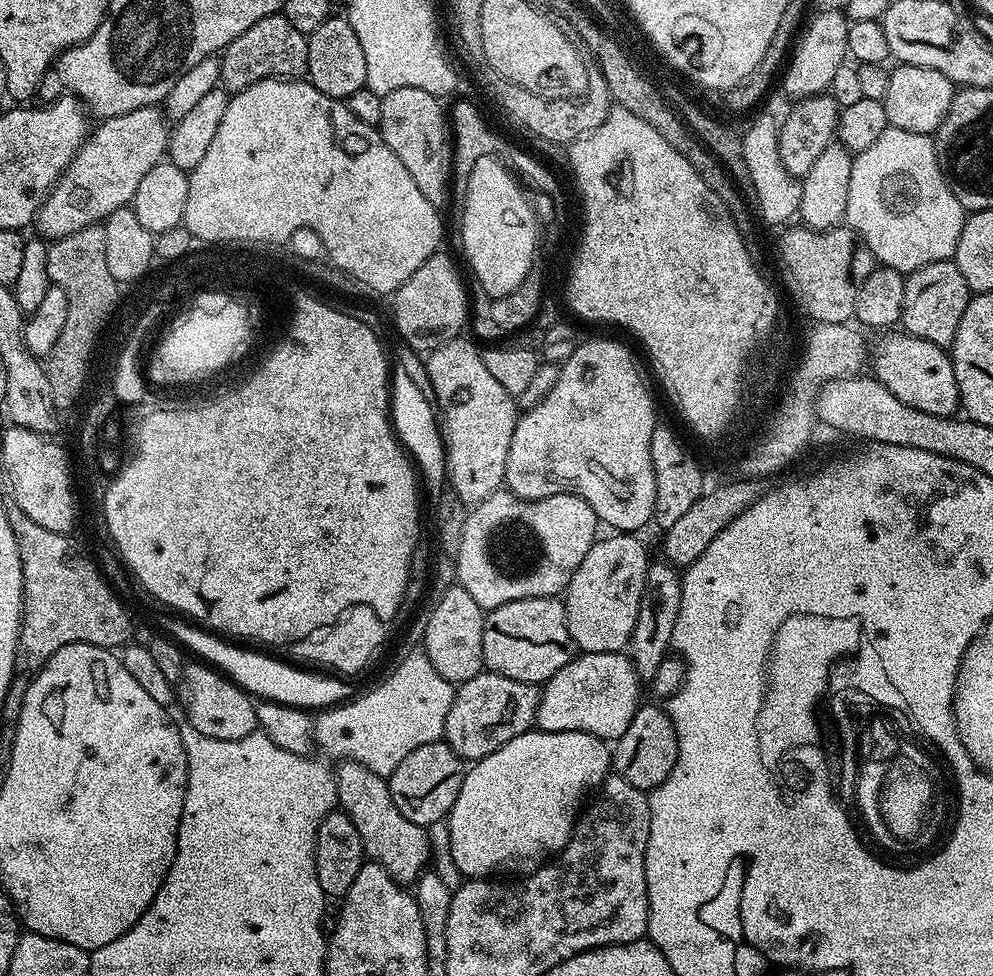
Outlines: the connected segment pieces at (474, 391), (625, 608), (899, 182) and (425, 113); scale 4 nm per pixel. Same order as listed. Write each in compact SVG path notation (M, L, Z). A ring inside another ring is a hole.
M464 339L447 340L427 353L427 387L442 417L446 476L450 482L452 479L451 491L464 505L475 506L504 484L506 458L510 454L510 442L518 419L518 404L487 372L481 349L471 339Z
M608 534L605 538L597 539L596 543L592 545L590 551L586 554L586 558L582 558L582 562L578 566L578 570L574 570L574 574L570 578L568 587L563 593L562 599L564 601L564 609L566 610L566 622L568 623L568 629L570 630L570 638L573 644L581 653L585 652L624 652L628 647L628 639L632 636L634 630L634 622L638 622L638 610L640 609L640 603L644 597L644 589L648 583L648 566L650 563L650 557L648 552L644 549L644 544L632 534Z
M889 126L885 132L878 134L878 138L871 146L866 146L866 150L855 153L852 161L852 169L850 170L850 194L846 198L846 224L862 241L863 247L865 244L865 246L880 259L877 261L879 261L883 267L893 268L894 270L907 274L918 270L922 266L926 266L930 262L953 259L956 254L956 247L958 246L958 238L962 234L962 226L964 225L965 219L966 213L964 207L960 205L958 198L954 198L954 194L942 174L940 163L938 162L938 154L936 153L936 145L931 135L923 136L922 134L914 134L910 130L902 130L901 128Z
M403 88L394 90L382 98L382 118L378 125L380 136L398 154L398 162L410 170L414 186L426 194L438 210L450 199L453 184L453 138L450 135L450 120L441 101L426 90Z

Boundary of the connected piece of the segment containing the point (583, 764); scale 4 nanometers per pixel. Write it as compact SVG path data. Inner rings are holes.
M529 730L521 734L518 738L506 742L506 746L494 750L494 754L475 761L465 771L462 790L458 790L458 798L454 802L451 812L446 817L446 825L448 824L448 848L452 851L452 860L456 863L457 870L461 872L461 877L488 878L493 874L500 874L496 872L512 872L508 874L535 872L545 858L559 853L560 849L566 846L566 842L572 837L572 828L576 825L577 815L581 811L586 797L589 795L588 788L592 788L591 790L599 789L600 785L604 782L605 776L609 775L609 772L609 745L596 736L591 736L585 732L541 732L539 730Z

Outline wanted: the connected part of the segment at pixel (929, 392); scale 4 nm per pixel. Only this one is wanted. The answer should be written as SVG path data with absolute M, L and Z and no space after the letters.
M903 330L896 331L888 334L893 336L886 337L877 346L876 357L871 357L870 368L872 364L876 371L873 372L875 379L884 384L894 398L902 398L906 406L914 406L914 410L935 416L955 417L960 408L960 391L954 378L951 355L945 349L934 346L934 342L909 336Z

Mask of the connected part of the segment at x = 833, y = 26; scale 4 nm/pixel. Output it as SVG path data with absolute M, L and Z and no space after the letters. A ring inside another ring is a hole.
M820 12L816 20L809 19L802 35L795 41L787 61L788 73L784 76L784 92L791 98L818 96L831 89L834 73L849 59L848 55L848 25L847 15L840 12Z

